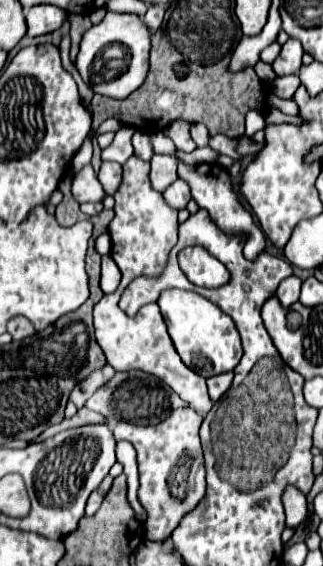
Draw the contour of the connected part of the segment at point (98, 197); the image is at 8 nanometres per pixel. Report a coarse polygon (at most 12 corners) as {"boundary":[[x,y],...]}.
{"boundary":[[91,166],[75,174],[77,202],[103,202],[105,190]]}

